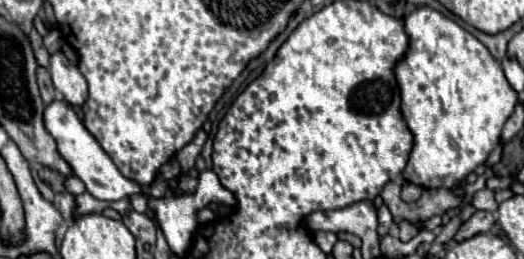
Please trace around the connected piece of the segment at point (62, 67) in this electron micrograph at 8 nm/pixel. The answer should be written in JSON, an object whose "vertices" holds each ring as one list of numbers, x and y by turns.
{"vertices":[[57,52,51,56,51,66,49,66,55,90,67,100,71,106,83,106,85,96,87,96,87,82,73,66,63,52]]}

